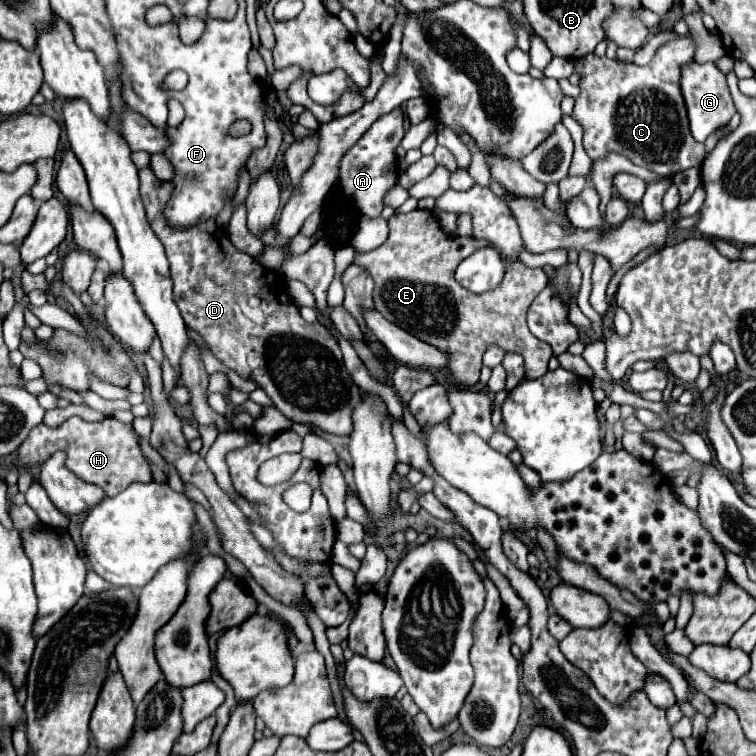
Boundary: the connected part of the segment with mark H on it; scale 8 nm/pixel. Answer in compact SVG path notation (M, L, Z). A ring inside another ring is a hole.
M70 417L56 429L38 425L30 431L30 437L18 447L14 465L18 469L30 469L30 467L42 465L56 451L66 453L66 467L76 477L102 487L108 497L118 495L134 481L140 481L140 483L152 481L150 465L140 449L140 435L134 431L132 425L120 423L114 417L106 417L96 423L88 423L80 417Z

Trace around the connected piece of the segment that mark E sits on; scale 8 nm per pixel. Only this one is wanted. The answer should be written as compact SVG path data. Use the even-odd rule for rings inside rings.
M422 209L410 211L406 215L394 213L388 219L388 229L390 229L390 233L388 233L388 239L386 239L386 255L382 257L382 247L380 247L380 249L374 249L370 253L356 253L354 263L364 267L372 275L372 279L374 279L374 307L388 321L392 321L394 325L412 333L420 341L448 353L448 357L450 357L448 371L452 375L454 385L466 389L466 387L472 387L472 385L478 383L480 367L482 367L482 355L490 345L498 345L506 353L522 355L528 379L542 377L548 371L548 359L552 357L552 349L550 349L550 345L546 345L544 341L534 337L528 329L528 323L526 323L528 307L532 305L536 295L546 287L546 281L548 281L548 277L542 269L530 269L530 267L522 265L520 261L506 261L501 256L505 264L502 283L494 291L470 293L468 289L462 289L462 285L454 279L454 271L460 265L460 261L464 261L470 253L474 253L474 251L483 247L490 247L488 241L482 241L482 239L476 241L476 239L470 239L470 237L452 239L442 231L434 213L422 211Z

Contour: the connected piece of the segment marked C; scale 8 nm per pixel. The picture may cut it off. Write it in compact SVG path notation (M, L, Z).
M686 35L682 39L662 45L656 57L644 67L638 67L634 63L624 63L618 59L598 57L594 53L574 61L574 73L578 73L580 77L580 83L578 83L580 95L574 99L572 117L582 125L584 149L594 161L604 159L608 153L620 153L626 159L630 159L634 165L646 167L648 171L658 175L674 175L682 169L700 167L704 159L704 143L694 141L694 137L690 135L688 121L686 121L686 105L678 89L680 67L686 61L694 59L694 51L696 51L694 39Z

